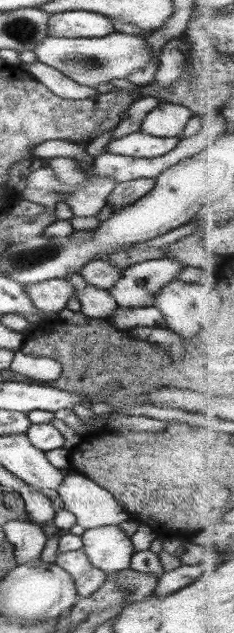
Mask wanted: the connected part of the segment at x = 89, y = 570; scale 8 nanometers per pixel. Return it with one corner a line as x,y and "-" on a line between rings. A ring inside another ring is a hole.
82,549
58,554
54,564
71,574
78,596
87,598
105,583
106,574
89,562

